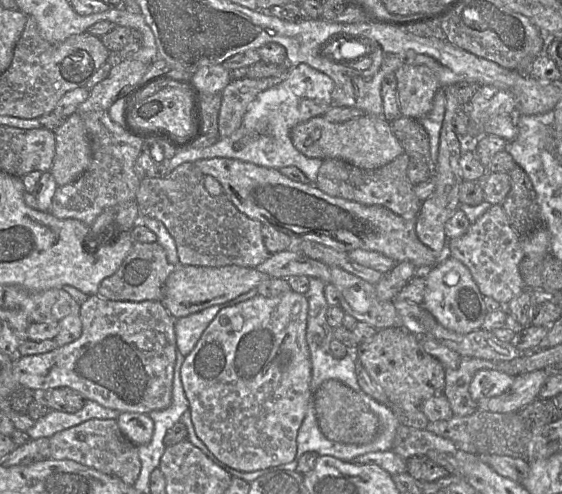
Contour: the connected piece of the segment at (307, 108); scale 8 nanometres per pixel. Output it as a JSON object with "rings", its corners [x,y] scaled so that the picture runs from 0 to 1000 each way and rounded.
{"rings":[[[548,130],[512,134],[512,156],[457,192],[440,219],[427,257],[413,273],[393,277],[379,294],[365,300],[336,298],[315,306],[301,324],[299,346],[304,348],[331,328],[345,330],[356,322],[399,318],[495,344],[525,336],[548,360],[548,370],[562,372],[566,344],[575,324],[552,320],[532,308],[518,285],[516,267],[536,247],[562,235],[575,235],[591,215],[593,180],[594,164]]]}

